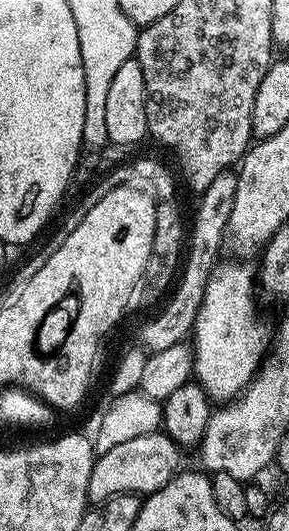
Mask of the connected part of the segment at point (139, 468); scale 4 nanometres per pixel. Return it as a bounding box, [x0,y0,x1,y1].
[88,432,182,503]

